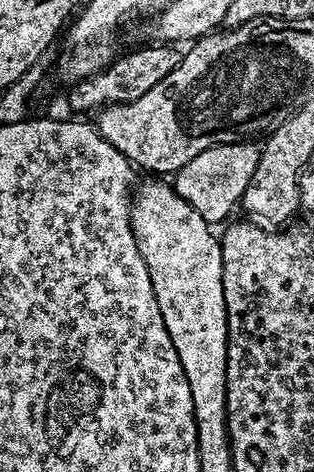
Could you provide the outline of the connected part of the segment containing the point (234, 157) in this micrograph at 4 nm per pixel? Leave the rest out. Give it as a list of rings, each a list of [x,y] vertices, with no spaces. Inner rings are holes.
[[[252,140],[207,147],[207,151],[199,151],[191,163],[177,172],[171,184],[182,199],[191,203],[199,215],[203,215],[205,221],[216,223],[233,208],[238,208],[241,197],[247,191],[247,183],[251,183],[251,175],[255,175],[255,167],[259,167],[260,158],[261,150]]]

